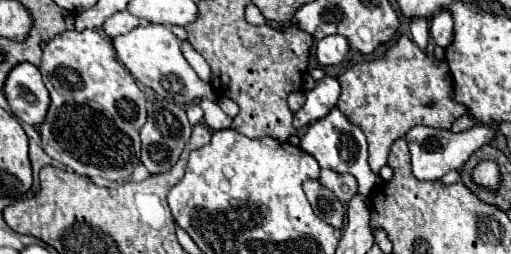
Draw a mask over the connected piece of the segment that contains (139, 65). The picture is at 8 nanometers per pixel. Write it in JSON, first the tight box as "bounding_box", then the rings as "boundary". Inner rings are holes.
{"bounding_box":[113,24,217,104],"boundary":[[[141,24],[135,30],[115,36],[113,46],[117,50],[119,60],[129,68],[129,72],[145,86],[153,88],[159,96],[181,102],[181,104],[191,104],[199,98],[209,98],[217,100],[217,94],[213,94],[213,86],[199,80],[195,70],[187,64],[177,36],[163,24]]]}

